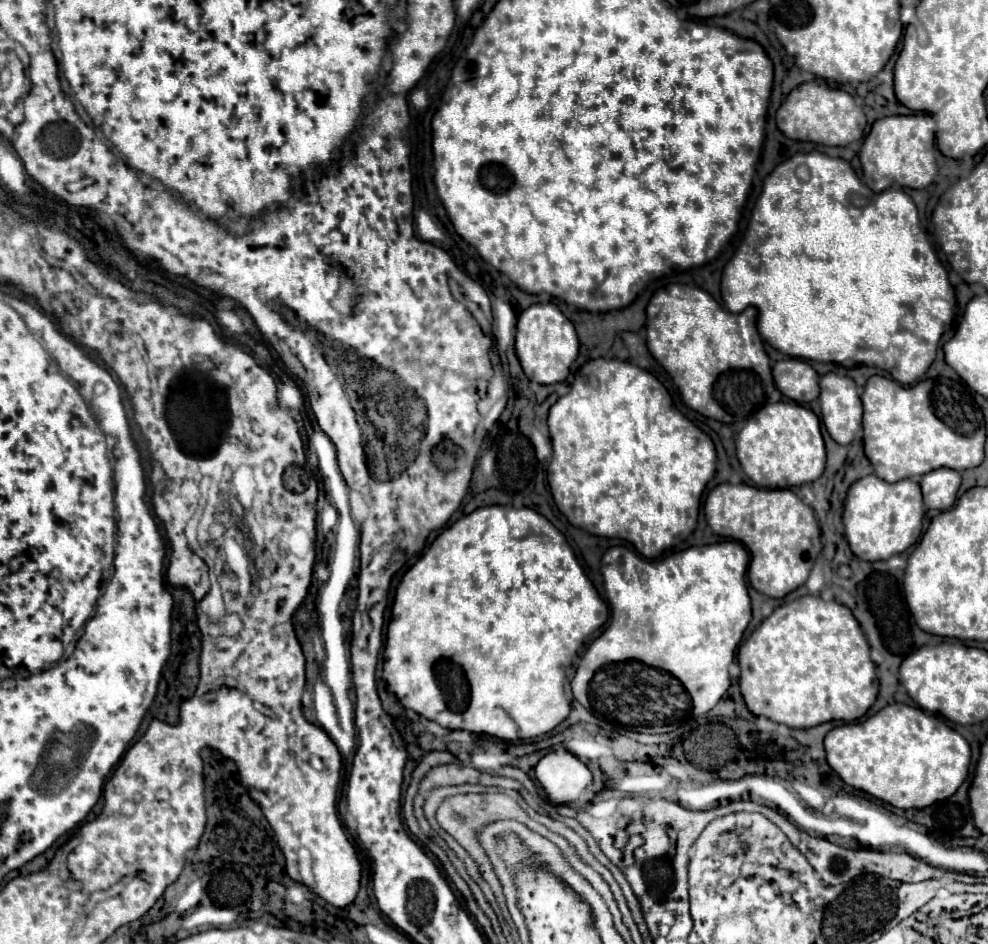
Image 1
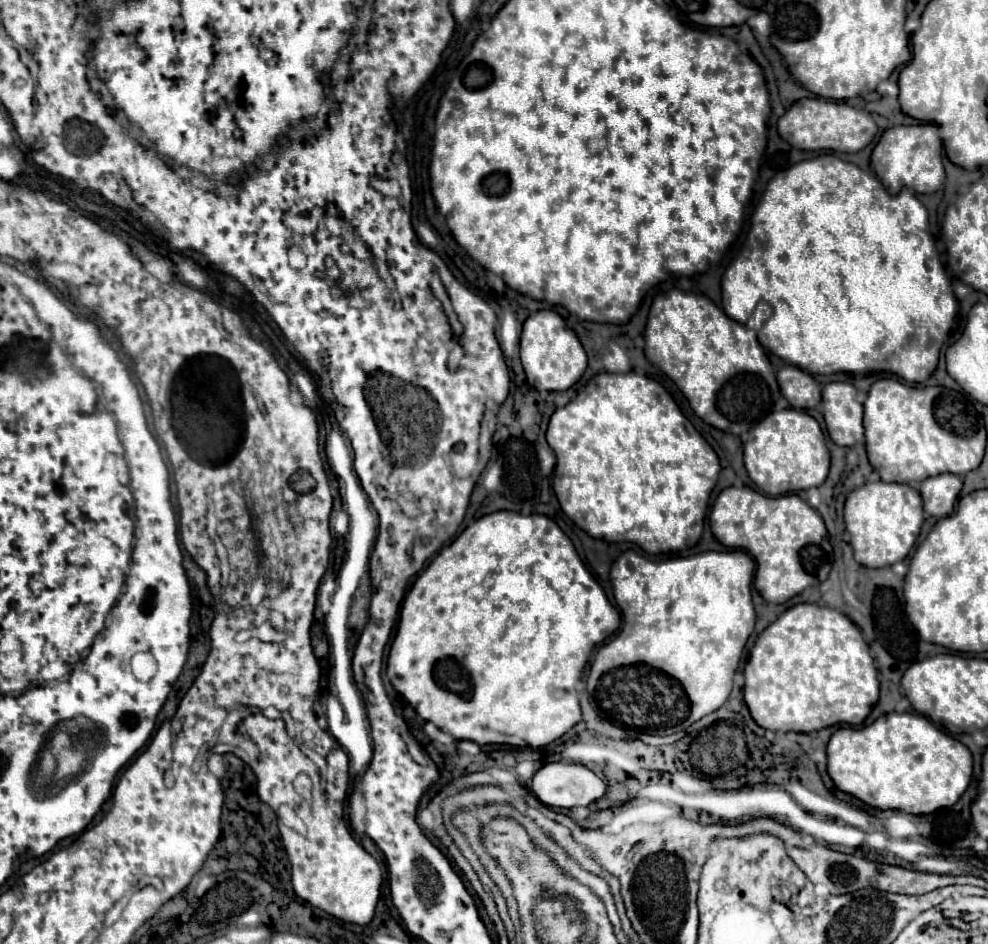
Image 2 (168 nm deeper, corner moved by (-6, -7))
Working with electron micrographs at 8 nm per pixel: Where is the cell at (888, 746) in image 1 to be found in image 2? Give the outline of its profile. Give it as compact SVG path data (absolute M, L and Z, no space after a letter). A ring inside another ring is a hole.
M888 713L868 727L842 727L828 743L828 775L836 787L856 799L878 807L898 809L912 815L928 815L944 807L952 807L972 779L972 753L952 735L938 729L930 719L918 713Z

